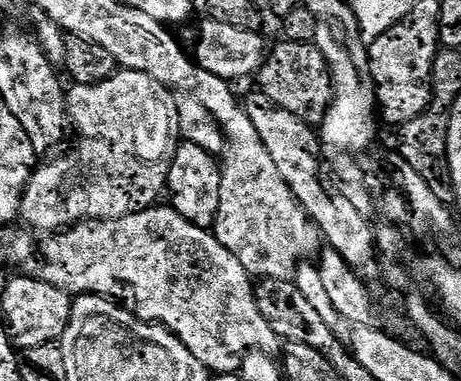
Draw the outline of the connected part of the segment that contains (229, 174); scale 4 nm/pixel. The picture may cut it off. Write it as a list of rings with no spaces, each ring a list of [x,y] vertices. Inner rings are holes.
[[[219,76],[215,81],[205,81],[205,91],[199,102],[213,115],[224,133],[220,198],[213,232],[215,238],[223,237],[223,241],[231,245],[229,251],[235,249],[232,255],[236,259],[243,257],[240,263],[247,273],[255,269],[252,278],[259,279],[262,273],[271,273],[269,280],[290,281],[301,262],[320,248],[321,234],[289,191],[288,184],[281,179],[281,173],[261,143],[246,108],[240,100],[238,103],[231,89],[230,82]]]

